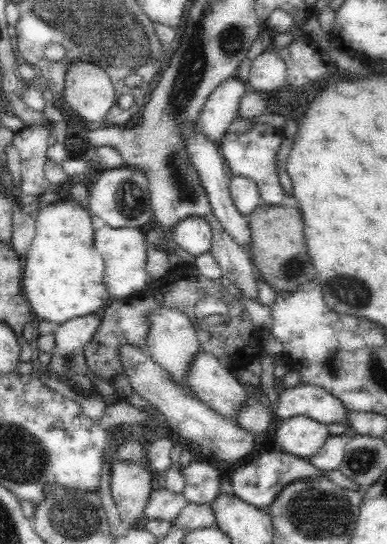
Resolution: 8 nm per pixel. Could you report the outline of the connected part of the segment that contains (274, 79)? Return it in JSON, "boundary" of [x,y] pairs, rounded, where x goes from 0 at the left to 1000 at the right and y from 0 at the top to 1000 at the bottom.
{"boundary":[[[687,92],[651,112],[636,153],[646,165],[700,169],[742,154],[736,143],[742,143],[736,112],[711,94]]]}

